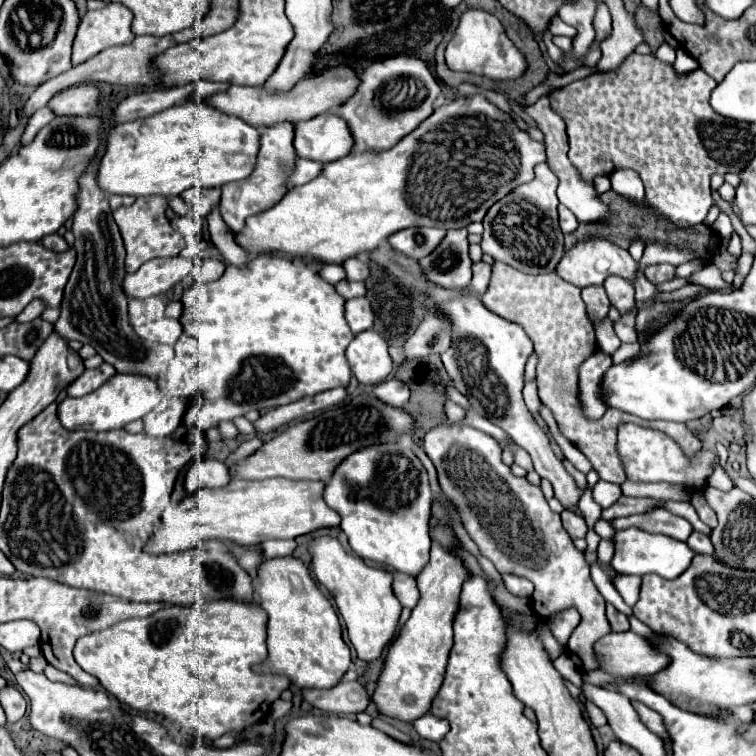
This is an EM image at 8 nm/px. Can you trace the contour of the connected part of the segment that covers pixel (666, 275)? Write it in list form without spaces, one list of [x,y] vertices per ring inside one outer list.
[[[657,264],[657,266],[645,268],[645,278],[651,284],[659,284],[659,282],[671,280],[673,278],[673,272],[675,272],[675,266],[671,266],[671,264]]]

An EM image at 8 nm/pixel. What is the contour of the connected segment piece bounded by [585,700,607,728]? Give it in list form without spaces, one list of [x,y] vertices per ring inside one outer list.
[[[587,700],[587,702],[585,702],[585,710],[587,710],[587,716],[589,716],[589,720],[591,720],[591,724],[593,724],[595,728],[599,728],[599,726],[605,726],[605,724],[607,724],[607,718],[605,718],[603,710],[599,710],[591,700]]]

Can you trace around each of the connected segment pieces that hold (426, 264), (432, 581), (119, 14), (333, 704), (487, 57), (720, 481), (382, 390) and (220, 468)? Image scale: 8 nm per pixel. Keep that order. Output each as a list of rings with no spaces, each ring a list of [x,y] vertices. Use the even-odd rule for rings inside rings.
[[[467,228],[447,230],[439,248],[419,260],[425,278],[441,288],[465,288],[471,282]]]
[[[433,542],[431,560],[415,578],[421,598],[417,606],[411,610],[411,618],[401,628],[399,636],[389,644],[383,670],[379,674],[377,688],[371,698],[379,714],[397,718],[401,722],[413,722],[429,712],[431,702],[443,684],[447,658],[453,644],[451,626],[459,606],[461,584],[467,576],[469,572],[461,564],[461,560],[449,554],[441,544]]]
[[[109,2],[99,10],[89,10],[73,40],[73,64],[81,64],[105,48],[131,42],[135,38],[131,22],[133,14],[123,4]]]
[[[339,682],[325,690],[303,690],[303,700],[329,714],[357,714],[369,704],[369,694],[361,682]]]
[[[469,10],[463,12],[459,18],[459,26],[455,28],[447,50],[445,50],[445,60],[451,70],[457,72],[469,72],[477,76],[485,76],[497,82],[503,80],[515,80],[527,72],[527,60],[519,52],[519,48],[507,38],[501,22],[485,12],[485,10]]]
[[[717,464],[717,468],[715,468],[715,472],[709,476],[709,482],[707,482],[709,486],[713,486],[713,488],[719,488],[719,490],[723,490],[723,492],[727,492],[727,490],[731,490],[733,488],[733,482],[731,482],[731,478],[725,474],[725,470]]]
[[[387,378],[383,380],[381,384],[377,384],[373,388],[373,394],[377,400],[389,404],[389,406],[395,406],[395,408],[403,408],[409,400],[409,388],[407,384],[403,384],[401,380],[397,378]]]
[[[203,456],[191,464],[185,476],[185,490],[187,494],[191,494],[197,488],[219,488],[219,486],[225,486],[229,480],[231,478],[225,462]]]

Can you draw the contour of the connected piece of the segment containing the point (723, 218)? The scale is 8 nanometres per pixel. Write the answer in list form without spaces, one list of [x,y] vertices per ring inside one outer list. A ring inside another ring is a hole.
[[[721,212],[719,218],[713,223],[712,229],[720,238],[730,238],[733,233],[733,226],[729,216],[725,212]]]

